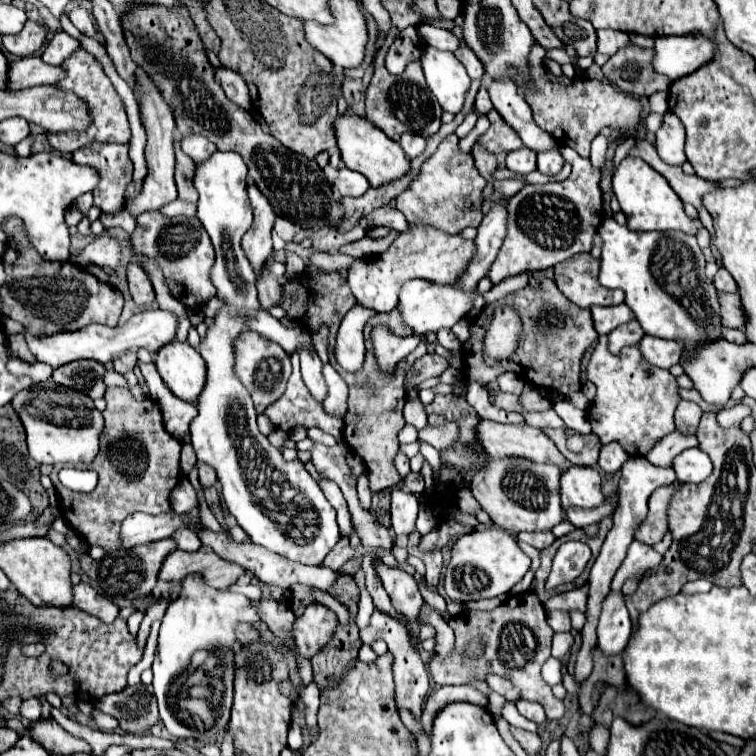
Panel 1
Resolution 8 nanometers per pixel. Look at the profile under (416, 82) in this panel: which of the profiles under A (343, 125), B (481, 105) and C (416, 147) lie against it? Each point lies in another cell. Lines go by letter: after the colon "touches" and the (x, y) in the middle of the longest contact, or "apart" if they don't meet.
A: touches (380, 129)
B: apart
C: touches (412, 133)

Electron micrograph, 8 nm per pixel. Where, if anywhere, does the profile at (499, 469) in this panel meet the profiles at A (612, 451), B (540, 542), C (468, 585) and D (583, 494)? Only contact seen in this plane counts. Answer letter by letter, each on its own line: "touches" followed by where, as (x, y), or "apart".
A: apart
B: touches (533, 530)
C: touches (504, 529)
D: touches (560, 493)

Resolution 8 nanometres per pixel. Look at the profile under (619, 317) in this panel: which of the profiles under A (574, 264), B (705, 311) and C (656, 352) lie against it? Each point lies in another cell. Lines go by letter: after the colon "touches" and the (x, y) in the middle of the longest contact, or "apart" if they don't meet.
A: touches (606, 306)
B: touches (630, 309)
C: apart

